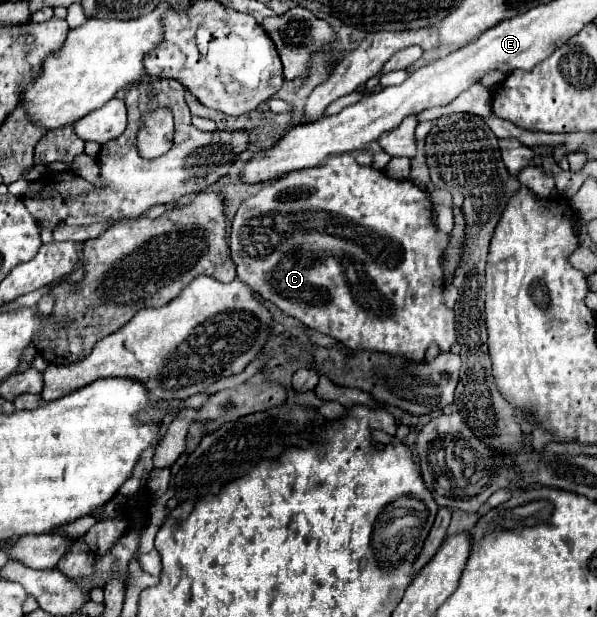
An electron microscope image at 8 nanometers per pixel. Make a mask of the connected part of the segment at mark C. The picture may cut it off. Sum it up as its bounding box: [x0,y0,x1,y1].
[229,155,455,361]

